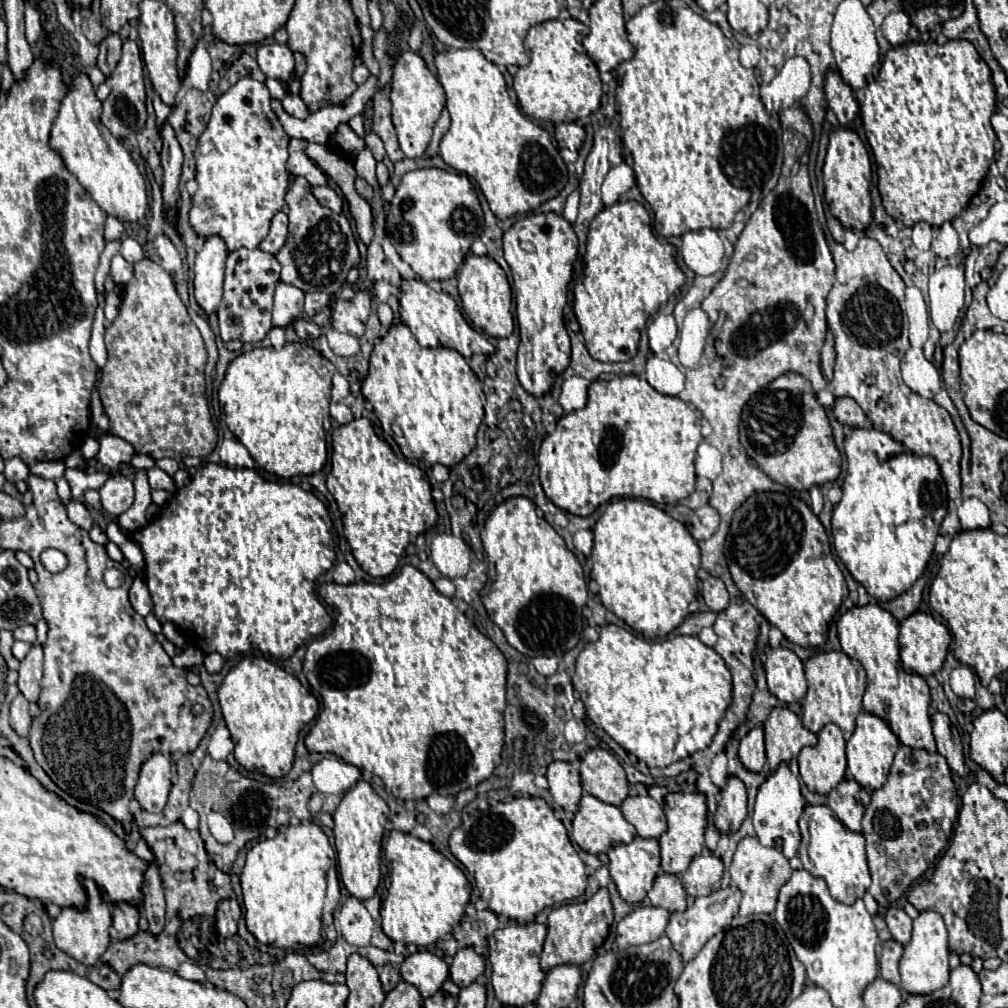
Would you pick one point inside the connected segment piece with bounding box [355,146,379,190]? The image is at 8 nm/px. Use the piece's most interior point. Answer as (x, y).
(365, 164)

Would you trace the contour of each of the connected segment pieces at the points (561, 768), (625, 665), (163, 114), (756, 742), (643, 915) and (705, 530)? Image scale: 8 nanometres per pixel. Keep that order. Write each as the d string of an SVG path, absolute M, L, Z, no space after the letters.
M553 762L547 768L547 780L549 780L549 792L553 800L569 812L579 810L579 800L583 794L581 782L579 782L579 770L569 762Z
M605 624L599 632L599 640L589 642L579 654L573 688L579 692L589 720L649 768L665 768L697 750L705 750L731 704L733 690L731 672L727 670L725 660L697 636L675 636L663 642L647 642L615 624Z
M155 94L155 98L153 98L153 106L155 106L155 114L157 114L157 128L159 128L159 134L161 134L161 128L163 128L165 120L167 120L171 108L169 108L167 104L163 104L157 94Z
M753 728L739 746L739 760L749 772L763 772L765 770L765 744L763 744L763 730Z
M639 906L617 924L617 950L657 940L669 922L669 912L655 906Z
M705 504L693 512L693 516L687 522L687 528L695 540L705 540L713 536L719 528L719 514L713 506Z

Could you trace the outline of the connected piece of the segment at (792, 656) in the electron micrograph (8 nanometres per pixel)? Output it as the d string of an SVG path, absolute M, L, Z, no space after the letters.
M787 648L765 650L765 672L769 692L781 702L801 702L807 694L803 664L795 652Z

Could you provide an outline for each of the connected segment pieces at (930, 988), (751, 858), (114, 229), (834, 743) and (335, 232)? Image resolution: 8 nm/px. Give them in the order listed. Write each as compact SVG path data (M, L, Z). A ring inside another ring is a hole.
M921 912L919 918L913 922L913 936L911 942L905 946L903 956L899 960L899 974L901 974L901 990L915 996L933 994L941 990L949 982L949 950L947 950L947 928L937 916L937 912Z
M743 838L735 850L731 868L731 882L743 892L739 916L751 916L751 914L773 914L777 896L781 886L791 878L791 866L785 856L781 856L779 850L763 846L757 838Z
M107 218L107 222L105 222L105 234L103 234L105 242L109 242L109 240L121 240L123 232L125 232L123 222L119 222L117 218Z
M827 724L819 732L819 744L815 748L803 748L799 754L799 772L805 786L811 792L827 796L843 778L845 778L845 738L843 732L835 724Z
M295 176L287 190L289 206L289 238L285 246L275 254L281 264L281 282L301 288L303 292L325 292L333 296L345 286L347 272L359 262L357 242L351 232L351 224L343 214L333 212L317 202L311 194L311 186L303 176Z

